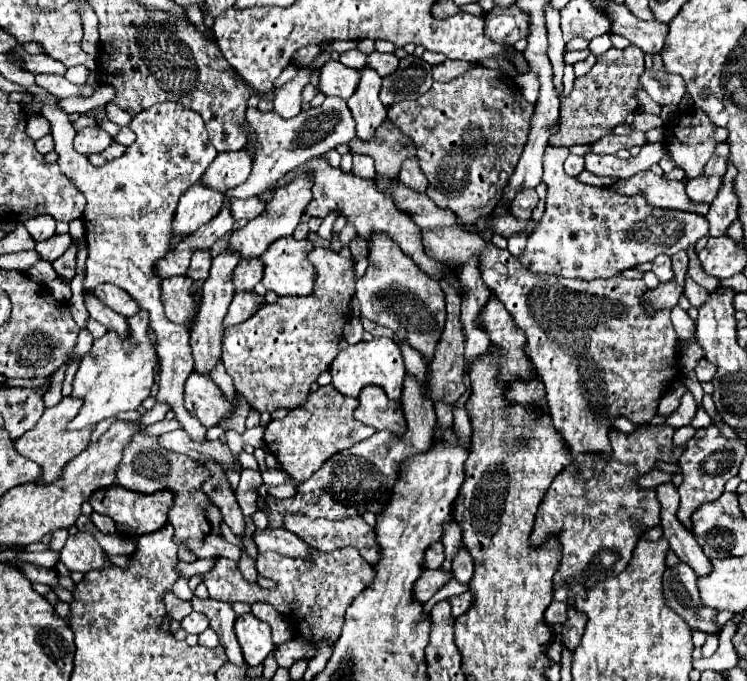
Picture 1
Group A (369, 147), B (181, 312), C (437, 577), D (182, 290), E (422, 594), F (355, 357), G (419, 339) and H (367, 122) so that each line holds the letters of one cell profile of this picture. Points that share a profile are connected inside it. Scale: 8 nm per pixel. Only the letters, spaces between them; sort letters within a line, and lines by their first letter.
A
B D
C E
F
G
H

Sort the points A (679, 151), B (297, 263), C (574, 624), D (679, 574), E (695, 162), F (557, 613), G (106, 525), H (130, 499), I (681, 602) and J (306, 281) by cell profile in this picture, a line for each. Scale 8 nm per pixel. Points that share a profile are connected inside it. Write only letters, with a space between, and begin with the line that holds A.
A E
B J
C
D I
F
G
H

